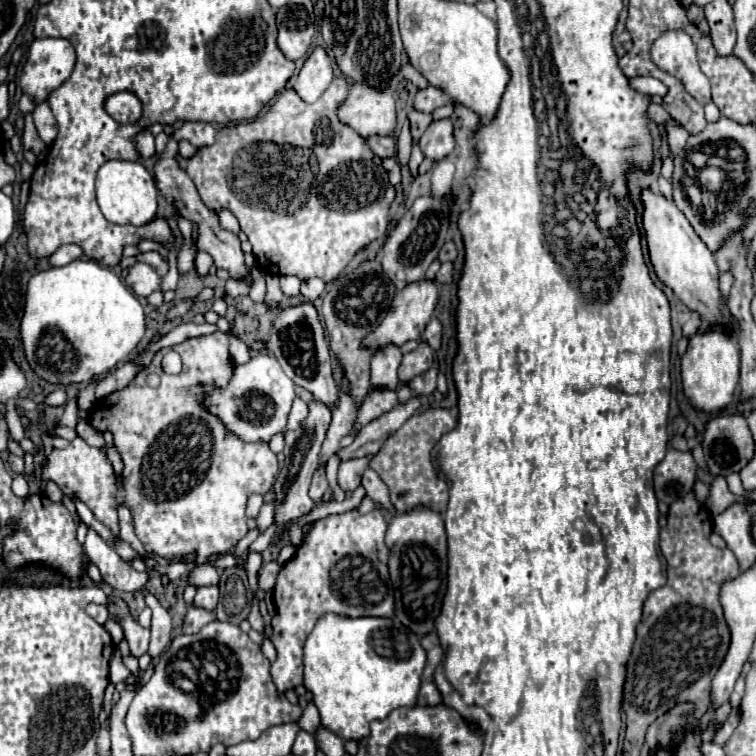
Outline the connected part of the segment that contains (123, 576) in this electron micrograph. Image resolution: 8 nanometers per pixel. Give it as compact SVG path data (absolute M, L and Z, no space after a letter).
M88 531L86 535L86 543L84 543L86 555L90 559L90 563L94 563L104 581L116 589L116 591L138 591L142 587L142 583L146 583L148 573L140 573L136 569L132 569L114 549L110 549L96 531Z

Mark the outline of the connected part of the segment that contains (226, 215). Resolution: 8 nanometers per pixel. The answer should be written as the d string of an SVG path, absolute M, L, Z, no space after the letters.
M220 209L218 211L218 217L220 217L220 225L232 233L238 233L240 231L240 225L236 223L236 217L228 211L228 209Z

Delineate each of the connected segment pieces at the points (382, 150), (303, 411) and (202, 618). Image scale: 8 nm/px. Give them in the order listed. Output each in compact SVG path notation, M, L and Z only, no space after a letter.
M370 135L370 137L364 137L364 141L378 157L394 157L396 155L396 143L392 137Z
M296 397L292 411L290 411L290 417L288 417L288 429L298 429L304 423L306 415L308 415L308 405L300 397Z
M188 607L188 613L186 613L184 625L182 625L182 633L184 635L192 635L192 633L200 631L210 621L214 621L214 613L200 611L198 607Z

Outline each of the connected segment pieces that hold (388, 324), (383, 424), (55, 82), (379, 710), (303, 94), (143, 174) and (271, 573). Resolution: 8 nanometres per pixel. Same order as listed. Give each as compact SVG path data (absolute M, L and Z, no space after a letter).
M418 281L418 283L410 283L408 287L404 287L404 291L398 291L394 301L392 301L392 307L388 311L388 315L382 319L382 323L370 331L366 337L364 337L364 347L370 349L370 351L378 351L378 349L384 349L388 345L404 345L406 341L410 339L418 339L426 327L426 323L430 321L430 315L436 307L436 301L438 301L438 289L436 289L436 283L434 281Z
M412 397L406 405L396 405L392 411L388 411L388 415L382 415L380 419L374 419L368 427L364 427L364 431L360 431L348 447L340 448L336 454L341 461L376 455L386 439L394 435L402 427L402 423L418 411L418 407L418 397Z
M36 39L18 75L22 93L30 95L34 103L46 101L70 77L74 61L76 53L68 39Z
M326 613L304 645L304 687L314 695L322 725L342 739L368 737L370 723L396 707L414 707L426 651L420 639L388 617L344 617Z
M316 47L302 65L294 83L294 91L300 95L302 101L314 103L328 89L332 77L332 63L326 51L322 47Z
M108 161L98 169L96 177L98 205L104 217L118 225L146 225L156 217L158 189L154 177L138 161Z
M264 563L260 573L258 573L258 589L262 591L272 591L274 583L276 583L276 575L280 571L278 563Z

